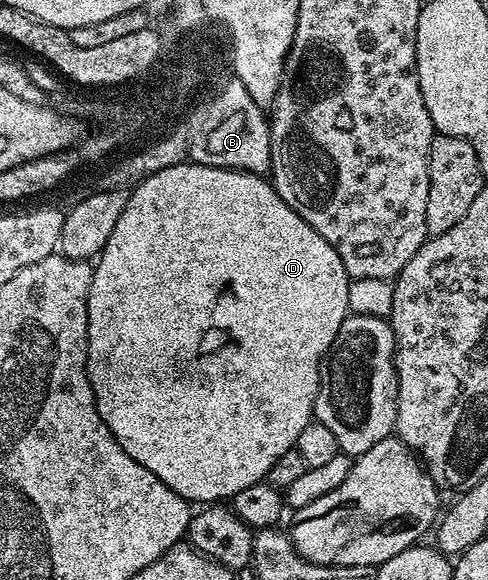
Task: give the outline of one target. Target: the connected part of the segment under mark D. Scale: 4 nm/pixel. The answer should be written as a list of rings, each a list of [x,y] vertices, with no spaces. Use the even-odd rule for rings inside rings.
[[[184,162],[169,166],[167,169],[153,174],[147,180],[136,183],[130,189],[125,210],[121,210],[121,218],[117,218],[117,226],[113,226],[113,234],[109,234],[109,242],[105,242],[103,251],[99,253],[94,261],[91,285],[89,286],[89,302],[87,303],[87,377],[95,395],[95,405],[105,422],[105,426],[109,426],[109,430],[113,434],[113,438],[117,438],[121,450],[125,450],[125,454],[129,454],[129,458],[133,458],[133,462],[145,466],[145,470],[149,470],[149,474],[157,474],[157,478],[161,478],[161,482],[165,482],[165,486],[169,486],[169,490],[173,490],[192,505],[211,506],[216,502],[230,501],[232,496],[236,496],[241,490],[245,490],[245,486],[253,486],[260,483],[266,477],[267,471],[273,466],[273,462],[277,462],[277,458],[281,458],[281,454],[285,454],[285,450],[294,448],[297,442],[297,434],[301,434],[301,430],[305,430],[305,426],[311,423],[315,410],[317,390],[319,389],[319,374],[323,367],[323,357],[327,355],[333,338],[337,338],[337,330],[341,330],[341,322],[349,315],[350,285],[351,280],[347,275],[345,266],[341,262],[341,258],[337,254],[337,250],[333,250],[333,246],[329,246],[329,242],[325,242],[325,238],[321,238],[321,234],[317,234],[317,230],[313,230],[313,226],[309,226],[309,222],[305,222],[305,218],[297,215],[279,197],[275,185],[271,183],[270,179],[255,176],[251,172],[238,172],[228,168],[214,168],[204,164]]]

